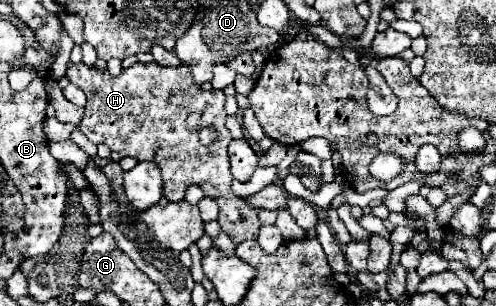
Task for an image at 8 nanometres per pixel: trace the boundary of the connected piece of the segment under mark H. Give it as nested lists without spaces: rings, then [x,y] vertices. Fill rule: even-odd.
[[[69,63],[67,79],[87,95],[79,129],[89,141],[105,143],[121,157],[131,155],[139,161],[157,161],[163,177],[163,195],[169,201],[183,199],[185,187],[191,183],[201,185],[203,193],[219,203],[217,221],[233,243],[239,245],[241,241],[257,239],[261,227],[257,209],[247,207],[239,199],[235,201],[235,207],[231,207],[233,195],[227,193],[231,185],[231,177],[227,175],[227,145],[231,143],[231,133],[225,127],[227,115],[223,103],[227,95],[223,91],[205,91],[195,85],[191,71],[185,65],[169,69],[157,63],[135,63],[133,67],[123,69],[119,77],[113,77],[85,63]],[[203,127],[213,127],[217,131],[217,139],[211,145],[199,141],[199,131]]]

